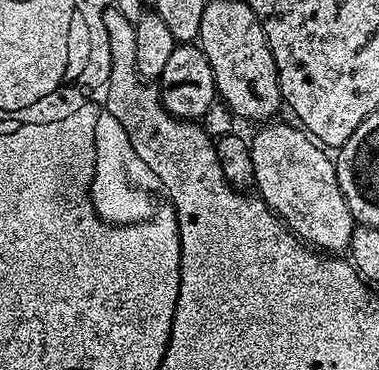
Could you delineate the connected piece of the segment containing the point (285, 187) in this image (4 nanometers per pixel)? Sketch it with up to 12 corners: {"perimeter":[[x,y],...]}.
{"perimeter":[[303,127],[250,136],[254,188],[324,254],[358,226],[336,161]]}

